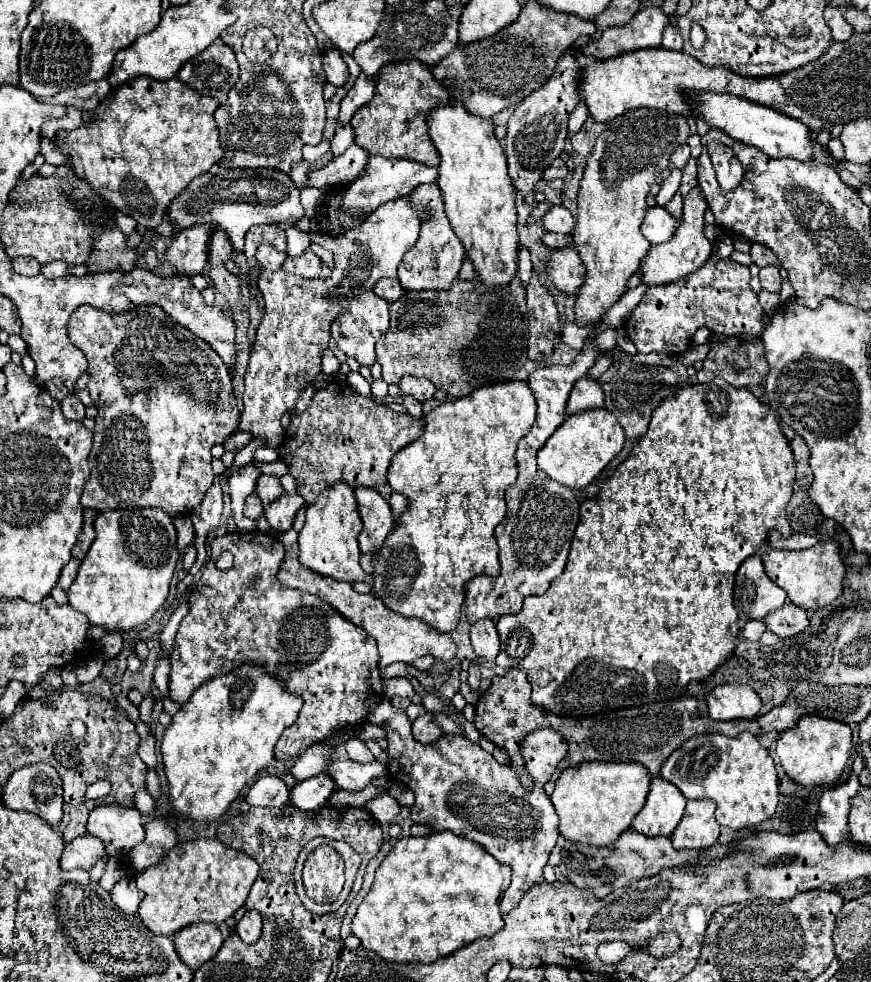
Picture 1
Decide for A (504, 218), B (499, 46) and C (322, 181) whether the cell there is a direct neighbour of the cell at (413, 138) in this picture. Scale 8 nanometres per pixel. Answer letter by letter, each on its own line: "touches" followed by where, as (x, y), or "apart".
A: touches (429, 132)
B: touches (440, 83)
C: touches (362, 148)

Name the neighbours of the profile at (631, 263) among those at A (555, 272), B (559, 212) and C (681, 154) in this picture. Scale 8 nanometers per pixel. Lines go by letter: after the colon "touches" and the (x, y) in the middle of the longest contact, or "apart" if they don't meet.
A: touches (583, 265)
B: touches (574, 224)
C: touches (674, 151)

